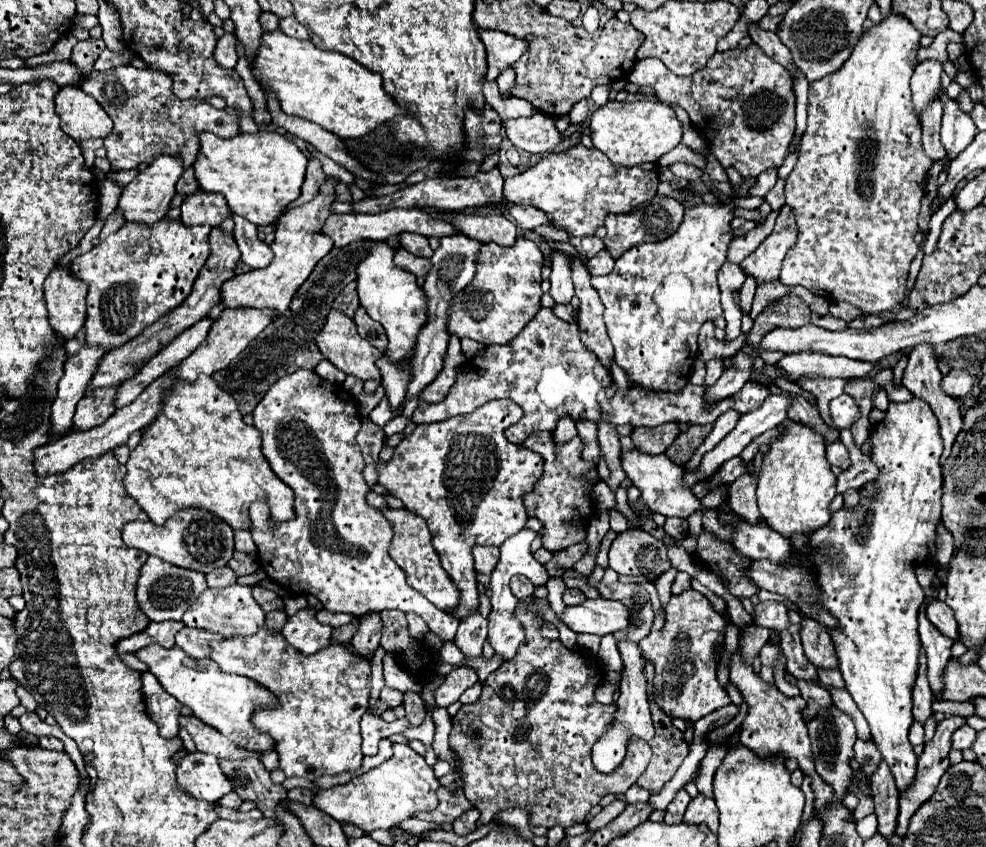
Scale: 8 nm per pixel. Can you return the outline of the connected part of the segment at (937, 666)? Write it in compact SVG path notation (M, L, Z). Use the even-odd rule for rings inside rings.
M925 602L919 610L919 636L923 650L927 652L929 660L929 684L935 698L941 698L943 694L943 668L947 668L947 662L951 658L951 646L953 640L949 636L943 636L927 618L925 618Z

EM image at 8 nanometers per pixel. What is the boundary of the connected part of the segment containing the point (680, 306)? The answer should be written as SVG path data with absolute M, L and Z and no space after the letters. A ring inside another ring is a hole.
M701 204L701 206L687 208L685 210L685 218L683 218L679 230L671 238L667 238L663 242L655 242L655 244L637 244L631 250L627 250L619 260L615 260L613 272L609 272L605 276L593 276L591 278L591 284L599 292L599 298L601 298L603 306L605 306L605 324L607 324L609 338L611 338L611 342L615 346L615 364L625 370L625 374L629 376L631 384L635 384L639 388L645 388L645 390L651 390L651 392L675 392L675 394L681 392L683 386L687 384L691 366L693 366L693 362L697 358L697 336L699 336L701 324L707 322L707 320L715 320L717 316L723 316L723 308L721 308L721 302L719 302L717 272L719 272L721 264L725 262L727 248L729 248L729 242L731 242L731 232L733 232L731 226L729 226L731 220L733 220L733 206L727 206L727 204L721 204L721 206Z

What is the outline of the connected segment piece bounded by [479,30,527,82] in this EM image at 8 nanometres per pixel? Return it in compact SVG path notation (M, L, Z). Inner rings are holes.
M479 30L479 36L487 48L487 80L495 80L505 68L515 64L523 52L527 52L527 40L507 36L497 30Z

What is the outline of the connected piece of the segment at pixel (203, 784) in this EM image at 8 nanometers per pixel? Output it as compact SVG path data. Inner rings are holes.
M203 752L187 754L181 760L177 766L177 786L183 792L207 802L217 802L233 790L231 782L221 772L217 758Z

